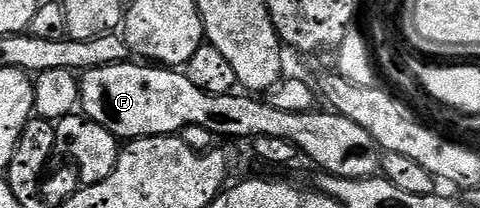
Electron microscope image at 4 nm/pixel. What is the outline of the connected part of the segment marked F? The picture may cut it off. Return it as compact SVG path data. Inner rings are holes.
M135 63L131 65L103 65L101 68L88 69L82 74L79 83L79 104L83 116L101 123L105 131L109 131L120 139L134 139L137 137L154 137L167 139L172 135L179 135L187 127L203 127L206 131L221 137L269 137L271 139L285 139L285 143L293 143L300 154L303 153L322 172L332 173L345 179L365 179L374 177L381 169L381 150L379 144L364 131L353 119L345 119L345 115L334 111L319 113L298 113L297 111L277 111L266 100L255 95L239 97L235 93L225 95L209 95L201 91L186 75L175 67L160 67L154 63Z

